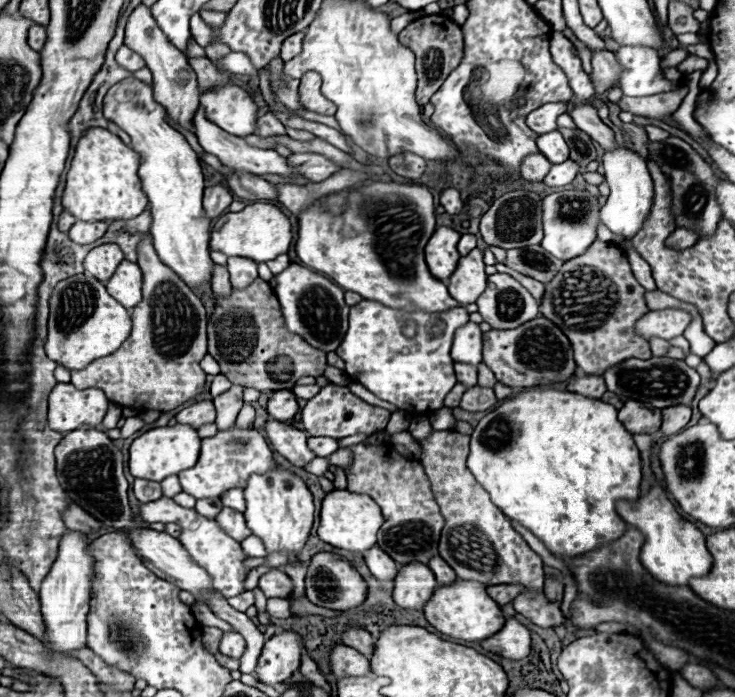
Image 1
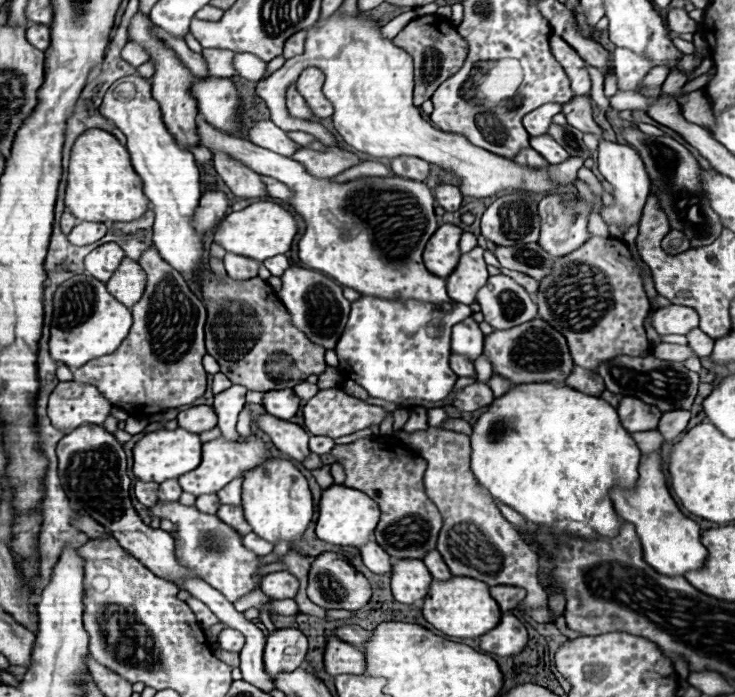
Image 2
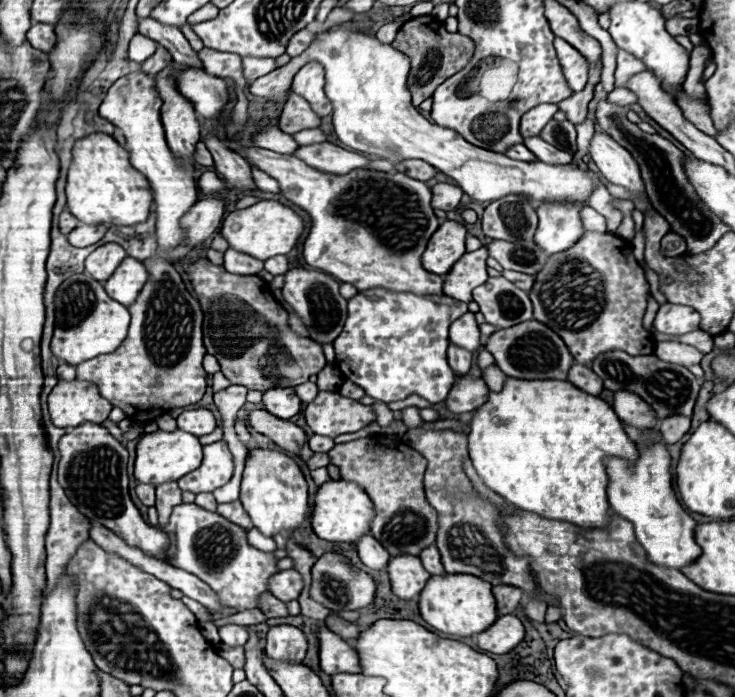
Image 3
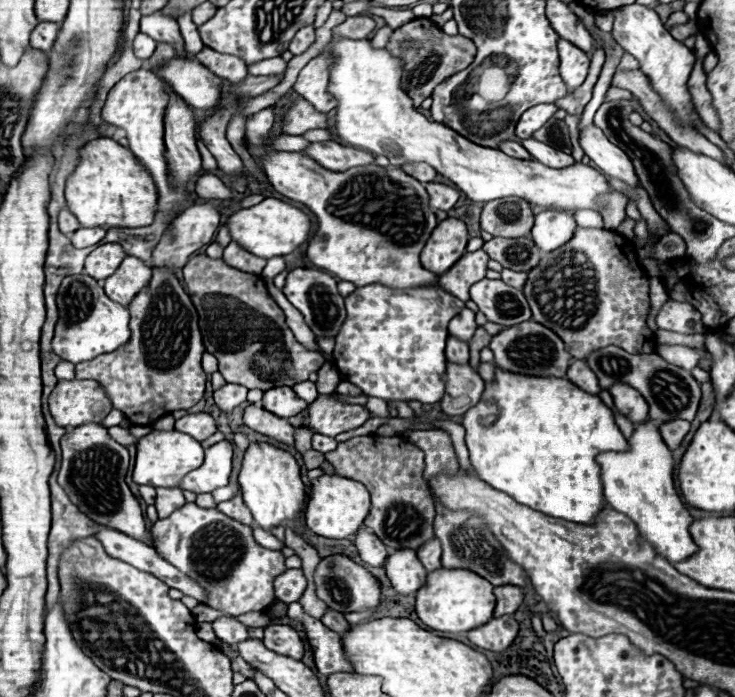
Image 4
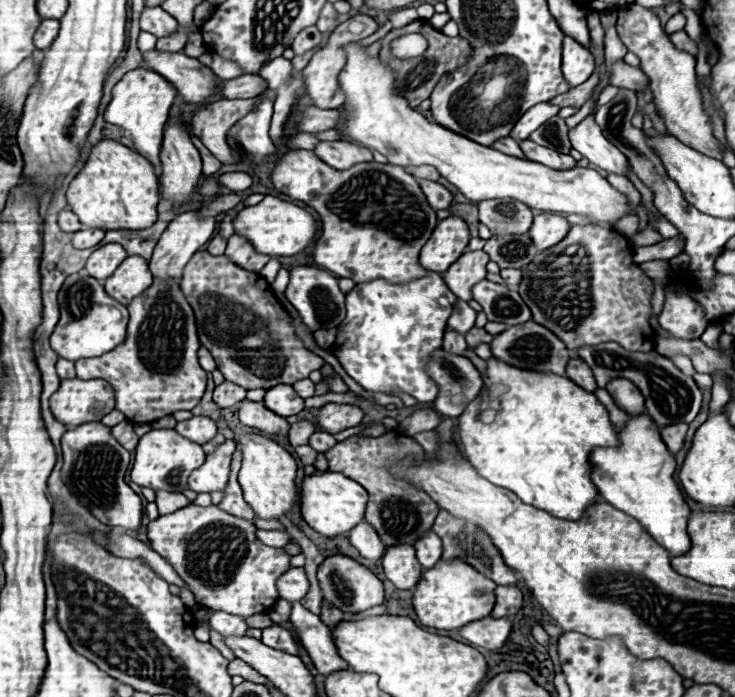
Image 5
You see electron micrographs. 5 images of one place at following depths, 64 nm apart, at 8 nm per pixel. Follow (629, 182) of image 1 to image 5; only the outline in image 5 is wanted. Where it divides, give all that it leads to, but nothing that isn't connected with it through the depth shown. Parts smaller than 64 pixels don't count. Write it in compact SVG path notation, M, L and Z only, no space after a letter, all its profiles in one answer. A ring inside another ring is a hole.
M586 116L576 128L570 128L568 138L572 146L598 168L626 176L624 154L602 136L600 128L594 122L594 116Z

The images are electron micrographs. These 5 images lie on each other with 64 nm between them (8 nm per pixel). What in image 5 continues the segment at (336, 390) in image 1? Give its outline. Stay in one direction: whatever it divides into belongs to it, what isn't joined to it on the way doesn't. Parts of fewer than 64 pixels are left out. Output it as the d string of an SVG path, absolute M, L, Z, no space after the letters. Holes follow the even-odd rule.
M334 402L324 404L318 412L318 424L328 434L354 428L362 422L362 418L364 418L364 412L360 408L348 406L348 404L334 404Z

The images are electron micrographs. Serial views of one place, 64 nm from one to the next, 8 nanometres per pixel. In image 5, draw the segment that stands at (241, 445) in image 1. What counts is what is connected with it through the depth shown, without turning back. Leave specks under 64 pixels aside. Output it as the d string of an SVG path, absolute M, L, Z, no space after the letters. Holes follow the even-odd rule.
M226 440L212 456L206 458L206 462L198 470L190 474L188 488L198 494L224 490L230 476L228 460L232 460L232 454L234 454L234 440Z

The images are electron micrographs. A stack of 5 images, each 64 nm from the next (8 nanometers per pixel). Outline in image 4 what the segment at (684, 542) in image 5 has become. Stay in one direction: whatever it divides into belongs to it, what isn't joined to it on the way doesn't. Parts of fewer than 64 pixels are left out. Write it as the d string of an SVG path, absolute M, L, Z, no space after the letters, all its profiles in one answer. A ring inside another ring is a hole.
M648 422L634 424L634 432L628 438L628 450L624 454L600 454L596 462L600 462L600 480L604 482L604 500L616 510L632 518L640 530L640 534L656 548L660 556L668 562L676 564L686 560L698 546L692 542L688 532L694 518L682 504L676 488L674 488L674 458L664 440L660 438L658 426Z

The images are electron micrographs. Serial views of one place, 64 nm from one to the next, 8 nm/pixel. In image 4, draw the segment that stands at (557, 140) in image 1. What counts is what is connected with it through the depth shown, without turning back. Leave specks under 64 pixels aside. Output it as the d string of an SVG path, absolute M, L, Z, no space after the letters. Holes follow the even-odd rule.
M528 138L524 142L520 142L532 156L532 160L538 160L550 168L566 168L566 166L572 166L574 164L574 158L570 154L564 154L564 152L558 152L534 138Z

